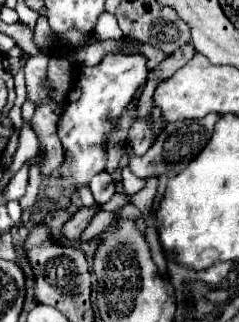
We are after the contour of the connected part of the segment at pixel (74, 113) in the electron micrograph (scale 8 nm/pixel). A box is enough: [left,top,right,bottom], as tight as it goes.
[58,54,148,192]

